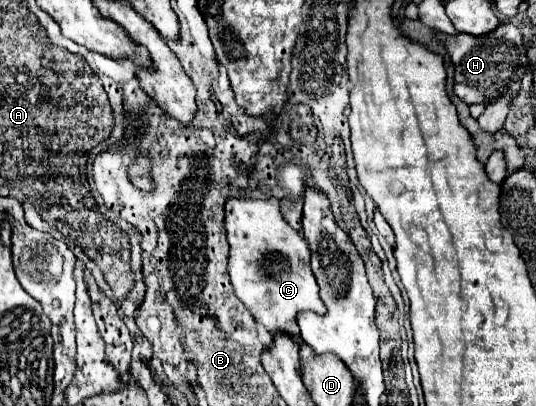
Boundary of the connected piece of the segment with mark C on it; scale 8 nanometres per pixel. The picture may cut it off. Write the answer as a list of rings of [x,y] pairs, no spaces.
[[[229,198],[225,204],[225,228],[231,244],[229,276],[233,290],[259,324],[263,324],[271,334],[285,330],[291,336],[299,336],[299,326],[295,320],[297,312],[327,314],[309,266],[307,242],[285,222],[277,198]]]

